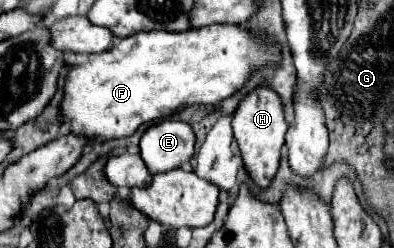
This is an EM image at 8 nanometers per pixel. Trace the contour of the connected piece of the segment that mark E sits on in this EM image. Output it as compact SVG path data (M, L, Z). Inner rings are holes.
M161 120L143 134L139 148L151 174L159 174L193 158L195 134L187 122Z

